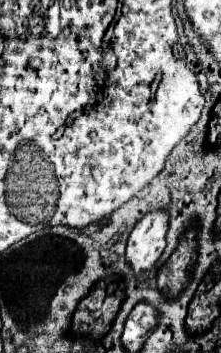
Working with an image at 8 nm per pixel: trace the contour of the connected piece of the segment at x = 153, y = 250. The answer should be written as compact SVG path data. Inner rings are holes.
M164 209L146 213L130 233L126 257L138 279L150 279L156 273L154 265L166 247L168 217Z

